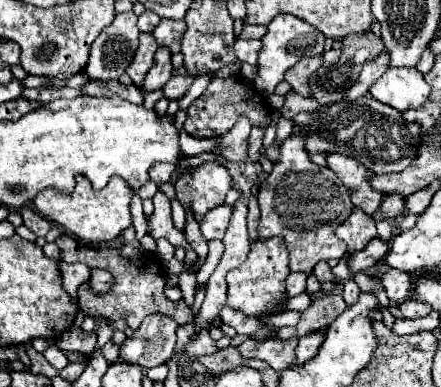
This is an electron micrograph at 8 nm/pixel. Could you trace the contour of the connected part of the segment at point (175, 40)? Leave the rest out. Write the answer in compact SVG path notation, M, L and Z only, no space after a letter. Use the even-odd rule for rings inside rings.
M160 20L160 24L154 28L152 34L158 46L168 48L172 54L176 54L180 52L180 40L182 40L184 30L186 30L184 20Z

